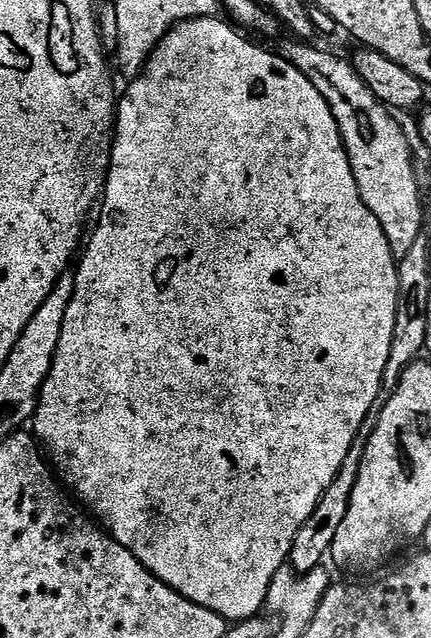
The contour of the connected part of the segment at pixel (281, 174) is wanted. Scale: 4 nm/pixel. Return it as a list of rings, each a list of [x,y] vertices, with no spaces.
[[[212,16],[180,22],[171,32],[166,33],[166,37],[156,46],[142,73],[125,85],[126,93],[123,96],[121,93],[116,104],[114,145],[110,147],[110,169],[106,171],[106,187],[97,209],[98,225],[85,241],[84,251],[81,253],[82,261],[81,256],[77,261],[79,264],[78,268],[76,264],[74,272],[72,302],[68,302],[68,314],[64,314],[64,330],[60,330],[60,342],[56,346],[52,370],[44,382],[41,394],[38,395],[38,411],[34,413],[32,421],[33,435],[48,456],[50,451],[55,464],[53,467],[56,472],[58,467],[57,475],[61,483],[89,509],[93,519],[109,532],[116,542],[120,542],[120,546],[127,548],[157,580],[164,582],[184,598],[220,614],[228,622],[253,620],[261,613],[258,611],[266,608],[268,586],[272,586],[276,570],[280,570],[280,566],[289,561],[292,542],[300,526],[308,522],[308,514],[316,510],[316,502],[320,502],[324,490],[332,486],[336,470],[340,470],[348,450],[352,450],[352,446],[358,441],[358,431],[364,426],[364,418],[368,418],[368,414],[375,411],[379,403],[378,396],[383,395],[382,379],[384,366],[388,366],[388,354],[392,350],[392,330],[396,327],[398,297],[398,261],[392,254],[392,246],[388,246],[388,234],[384,234],[384,226],[376,222],[376,214],[372,214],[372,210],[364,206],[364,198],[360,198],[350,159],[328,102],[324,102],[320,90],[316,90],[316,86],[312,86],[312,82],[308,82],[308,78],[304,78],[304,74],[300,74],[300,70],[296,70],[296,66],[278,55],[277,51],[270,49],[269,52],[268,49],[245,40],[241,34],[243,35],[233,23]]]

